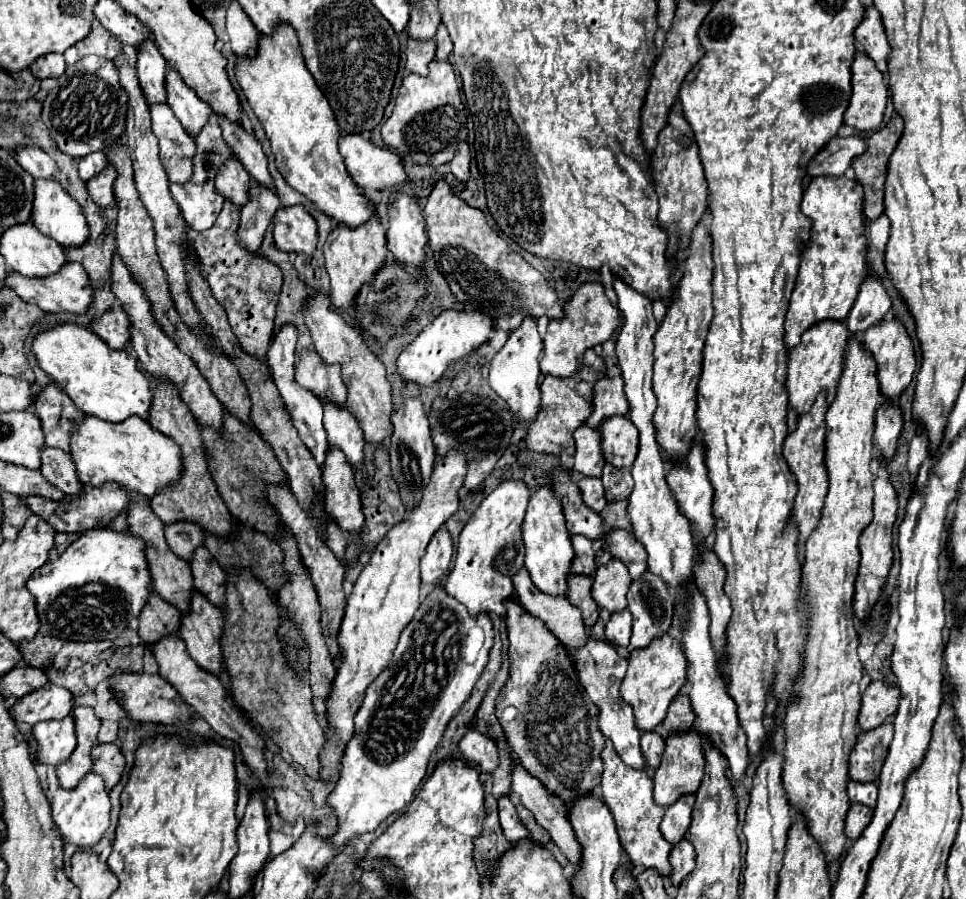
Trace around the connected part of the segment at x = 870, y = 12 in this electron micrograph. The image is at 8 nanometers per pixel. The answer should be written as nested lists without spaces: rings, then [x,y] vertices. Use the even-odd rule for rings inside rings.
[[[867,7],[865,19],[855,29],[855,39],[873,61],[887,61],[891,53],[891,45],[887,41],[881,15],[875,7]]]

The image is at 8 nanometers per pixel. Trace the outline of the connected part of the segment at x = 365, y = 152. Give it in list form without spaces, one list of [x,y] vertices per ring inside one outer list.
[[[361,135],[341,137],[339,151],[345,157],[347,171],[361,189],[385,191],[409,181],[403,161],[395,151],[381,149]]]

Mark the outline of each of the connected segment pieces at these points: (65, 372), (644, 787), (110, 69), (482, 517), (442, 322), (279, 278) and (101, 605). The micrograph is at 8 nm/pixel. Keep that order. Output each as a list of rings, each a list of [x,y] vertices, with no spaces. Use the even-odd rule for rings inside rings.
[[[63,323],[55,329],[41,331],[33,341],[33,353],[39,367],[73,399],[73,403],[87,415],[95,415],[103,421],[121,423],[131,415],[149,419],[149,407],[153,403],[153,391],[147,375],[139,369],[135,357],[127,351],[111,351],[103,339],[93,331]]]
[[[605,743],[603,749],[603,779],[601,779],[601,791],[603,791],[603,801],[607,803],[609,811],[613,813],[617,833],[621,839],[621,847],[627,851],[631,863],[637,869],[657,869],[661,877],[671,875],[671,865],[669,865],[669,853],[671,853],[671,843],[667,843],[659,831],[659,823],[663,819],[665,809],[659,807],[653,801],[653,779],[647,775],[643,769],[633,769],[627,767],[619,755],[615,755],[615,749],[611,743]]]
[[[87,55],[75,65],[69,65],[59,77],[59,85],[49,91],[43,103],[43,123],[47,125],[59,149],[73,159],[87,155],[79,161],[79,175],[83,181],[93,179],[99,175],[99,171],[109,167],[107,155],[95,151],[105,151],[107,139],[121,139],[125,131],[125,119],[127,93],[123,93],[123,87],[119,87],[119,73],[115,71],[115,63],[99,55]]]
[[[505,481],[493,493],[489,493],[479,509],[471,515],[465,529],[459,535],[459,549],[453,571],[445,581],[445,591],[469,609],[471,617],[477,613],[497,613],[505,617],[503,601],[513,595],[513,575],[523,567],[523,539],[521,525],[531,491],[523,481]]]
[[[443,311],[433,323],[429,323],[423,333],[415,337],[415,341],[399,355],[397,369],[403,379],[415,381],[419,385],[433,385],[449,363],[465,357],[467,353],[475,351],[479,345],[483,345],[493,331],[493,321],[481,311]]]
[[[225,203],[221,215],[217,217],[215,225],[207,231],[199,231],[193,237],[195,251],[201,261],[203,275],[207,275],[207,283],[215,295],[215,299],[223,305],[227,311],[231,329],[241,345],[241,349],[249,355],[253,355],[259,361],[265,361],[261,357],[267,355],[271,335],[273,335],[273,319],[275,319],[275,307],[279,301],[281,285],[283,285],[283,273],[281,269],[271,263],[267,257],[261,255],[261,251],[247,251],[241,243],[235,231],[239,229],[239,215],[241,207],[233,203]]]
[[[95,527],[85,531],[77,541],[73,541],[57,561],[47,561],[39,567],[27,581],[27,589],[37,599],[37,611],[43,631],[51,631],[55,637],[69,639],[115,639],[123,629],[139,617],[141,609],[147,605],[151,593],[151,573],[145,557],[145,543],[139,537],[131,537],[127,531],[117,533],[107,527]]]

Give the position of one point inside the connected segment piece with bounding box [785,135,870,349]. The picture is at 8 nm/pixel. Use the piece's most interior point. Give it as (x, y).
(833, 265)

